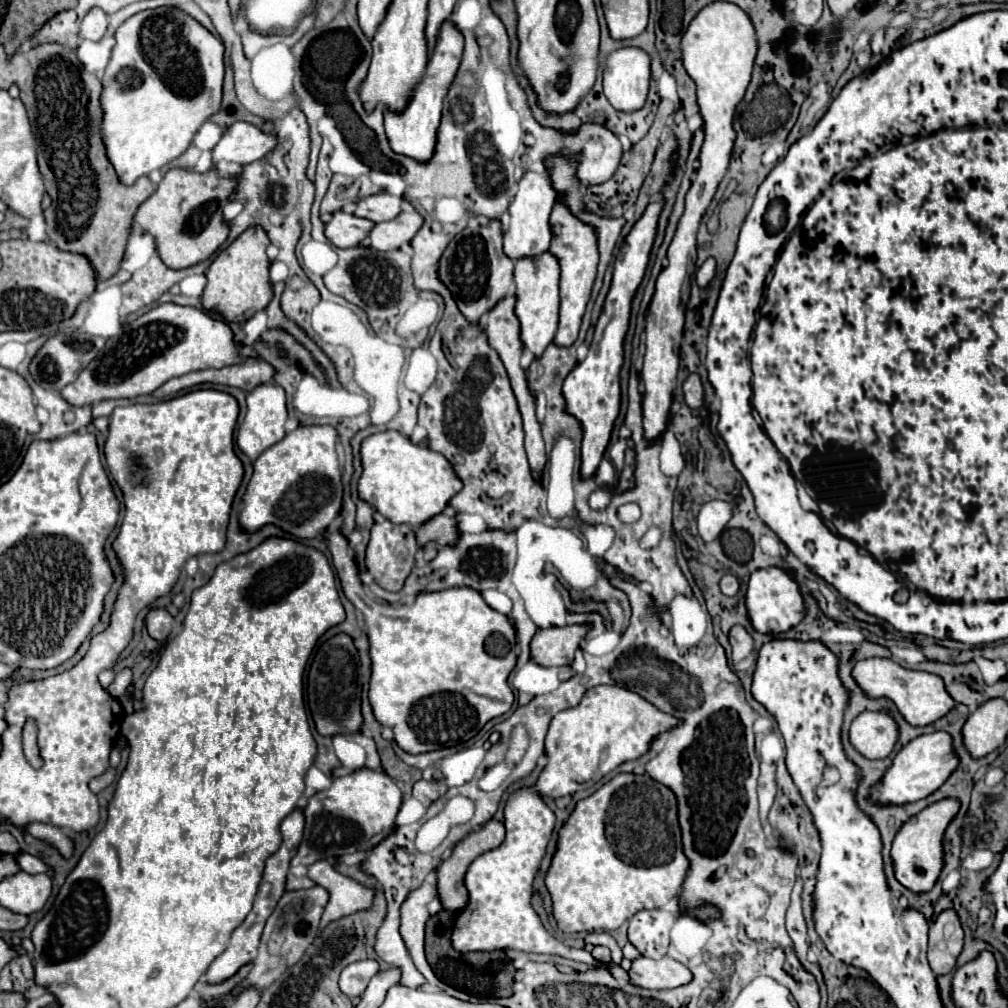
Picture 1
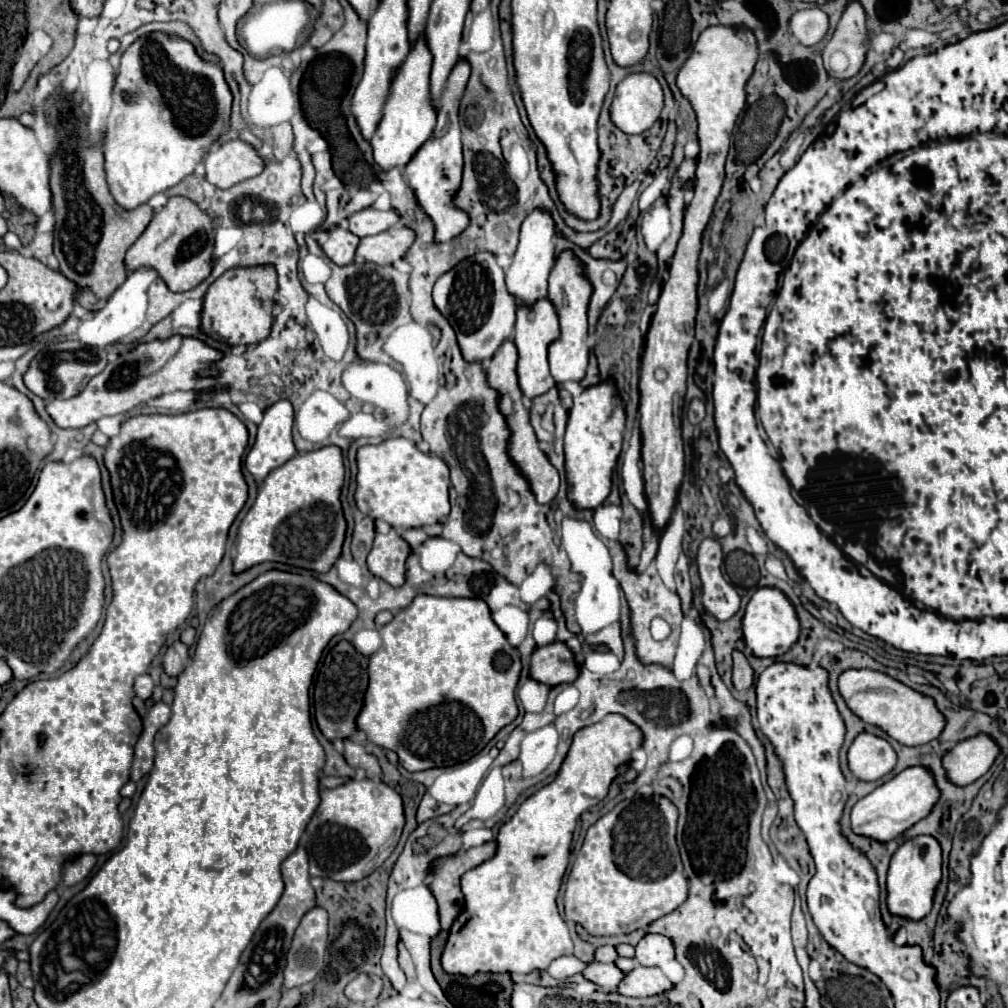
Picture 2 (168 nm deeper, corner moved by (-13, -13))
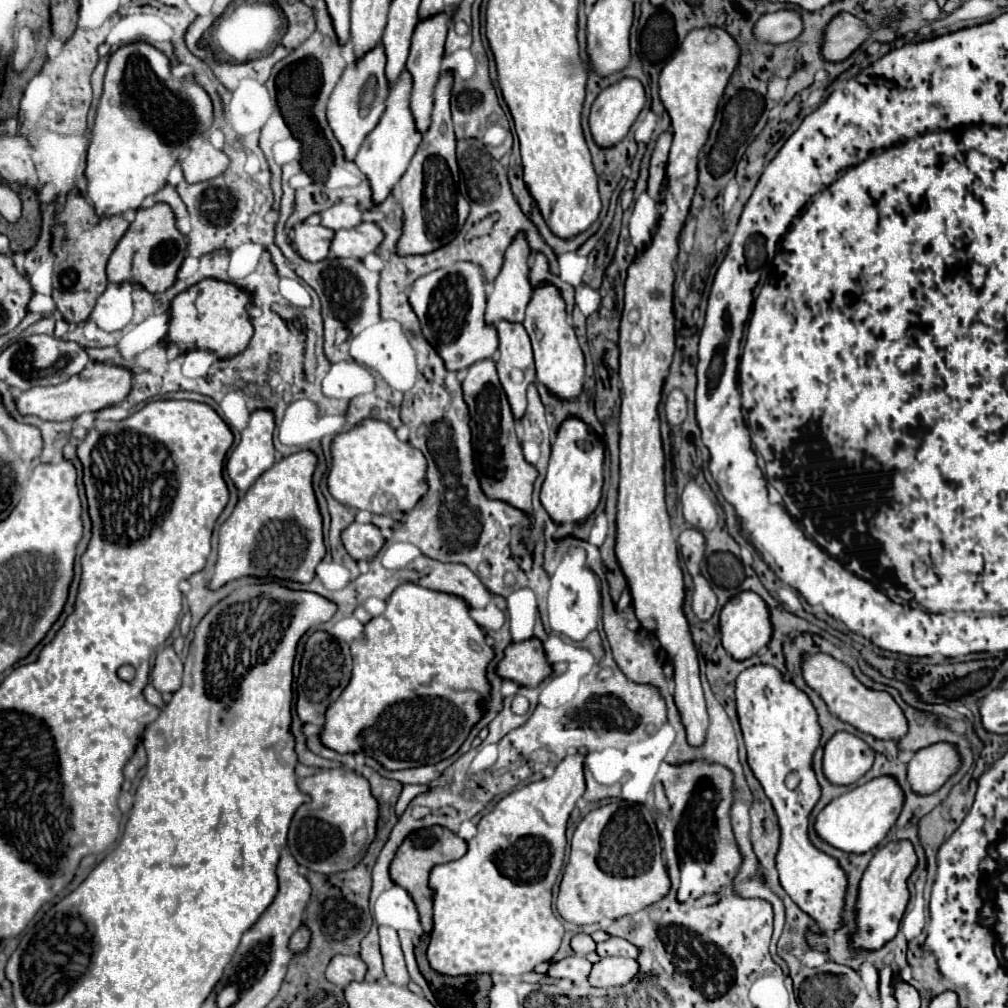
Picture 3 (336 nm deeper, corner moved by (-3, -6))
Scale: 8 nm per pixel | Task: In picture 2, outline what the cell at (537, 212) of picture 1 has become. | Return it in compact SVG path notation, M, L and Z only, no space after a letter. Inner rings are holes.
M535 208L521 224L521 238L519 248L515 252L515 258L507 270L507 288L513 296L517 296L519 304L533 304L535 300L543 298L547 292L547 278L555 264L555 222L551 218L551 212L547 208Z

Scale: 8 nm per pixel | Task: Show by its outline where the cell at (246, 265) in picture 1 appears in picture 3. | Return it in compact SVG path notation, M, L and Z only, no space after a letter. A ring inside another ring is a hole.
M205 279L193 285L191 289L183 291L171 301L165 343L179 347L181 353L187 353L193 349L205 349L215 353L219 359L235 357L249 345L253 337L251 317L245 311L247 301L251 301L251 295L237 289L231 283Z

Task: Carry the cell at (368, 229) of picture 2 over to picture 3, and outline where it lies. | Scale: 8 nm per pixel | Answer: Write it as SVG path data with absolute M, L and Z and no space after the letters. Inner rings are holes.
M335 203L333 207L325 209L319 213L321 217L321 225L327 229L349 229L361 223L361 211L357 205L349 205L349 203Z

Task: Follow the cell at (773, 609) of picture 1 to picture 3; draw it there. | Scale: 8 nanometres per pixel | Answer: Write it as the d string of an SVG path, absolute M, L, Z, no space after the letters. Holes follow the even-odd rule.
M753 591L737 593L735 597L731 597L727 601L727 605L719 613L719 631L721 631L721 643L723 643L725 651L735 661L745 661L745 659L757 655L757 651L769 643L771 631L773 631L771 621L769 621L769 609L767 609L765 601Z

